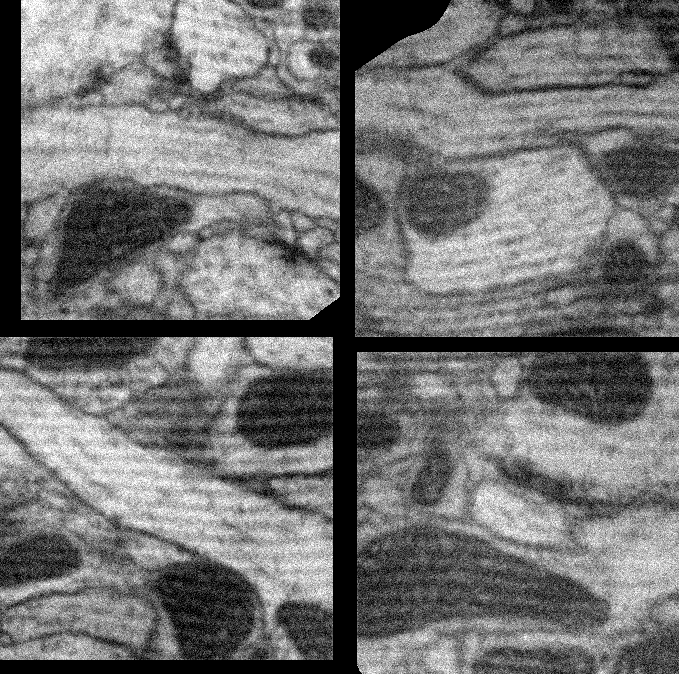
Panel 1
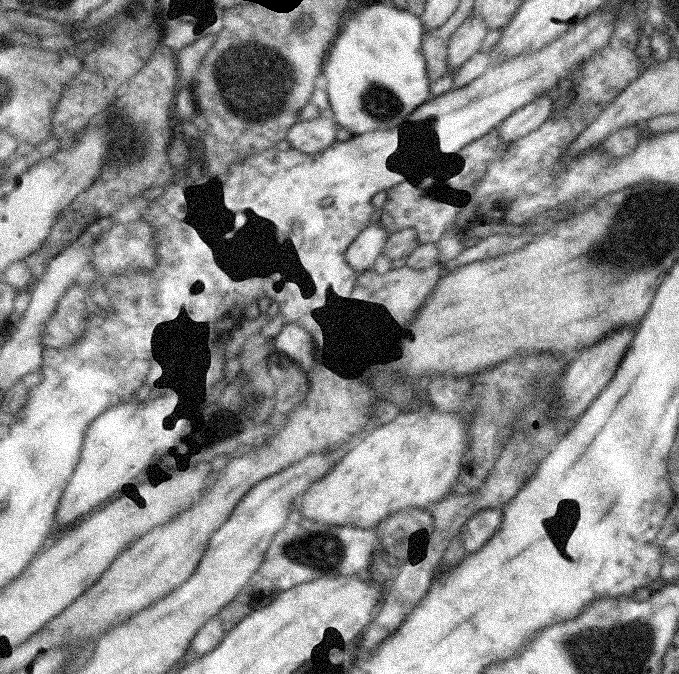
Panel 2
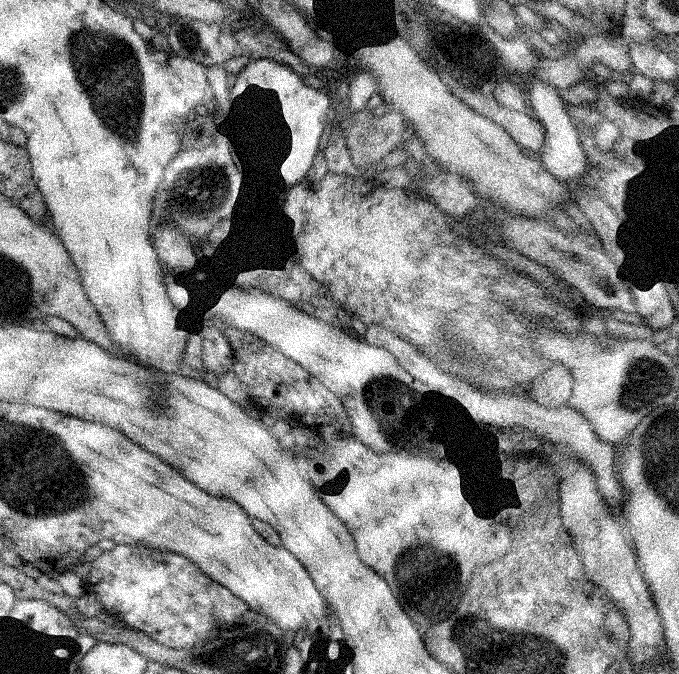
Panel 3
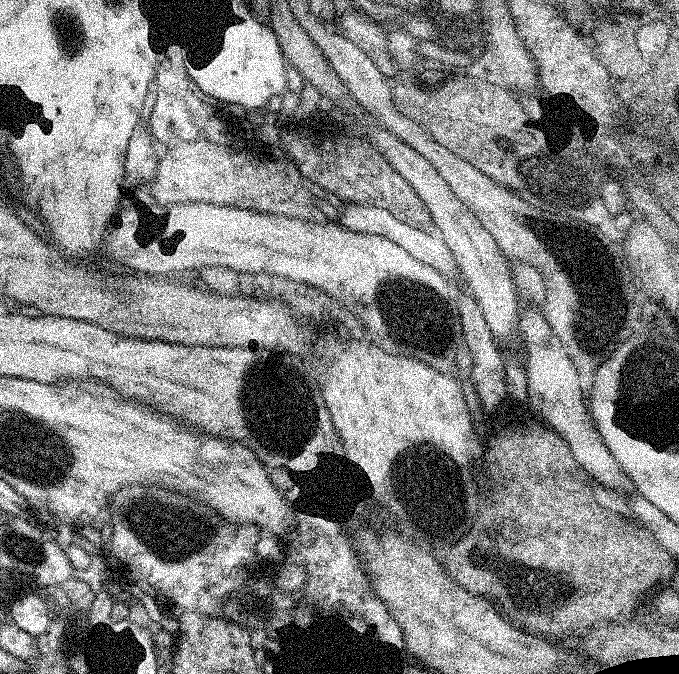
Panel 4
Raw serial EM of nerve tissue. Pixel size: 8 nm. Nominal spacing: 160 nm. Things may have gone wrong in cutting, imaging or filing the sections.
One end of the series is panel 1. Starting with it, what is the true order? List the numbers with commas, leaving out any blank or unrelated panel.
1, 3, 4, 2

